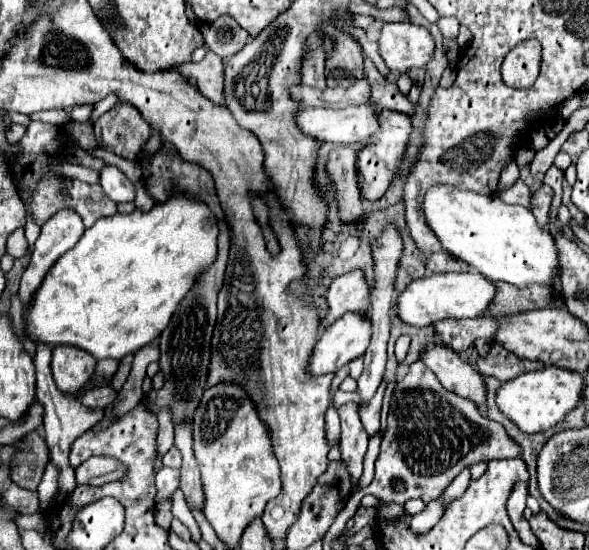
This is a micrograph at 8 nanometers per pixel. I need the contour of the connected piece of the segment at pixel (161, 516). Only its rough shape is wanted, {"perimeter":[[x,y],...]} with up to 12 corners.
{"perimeter":[[170,501],[156,505],[156,523],[170,529],[172,509]]}

